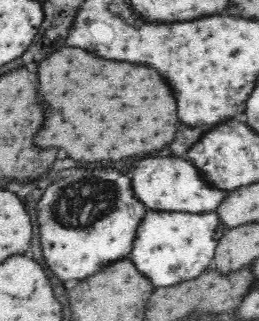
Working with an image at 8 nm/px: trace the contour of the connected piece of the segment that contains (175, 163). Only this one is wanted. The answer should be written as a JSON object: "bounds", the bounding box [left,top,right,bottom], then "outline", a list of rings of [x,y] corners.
{"bounds":[132,158,226,212],"outline":[[[146,158],[132,172],[132,194],[150,210],[162,212],[212,212],[220,200],[226,198],[224,192],[212,188],[198,176],[190,162],[178,158]]]}

